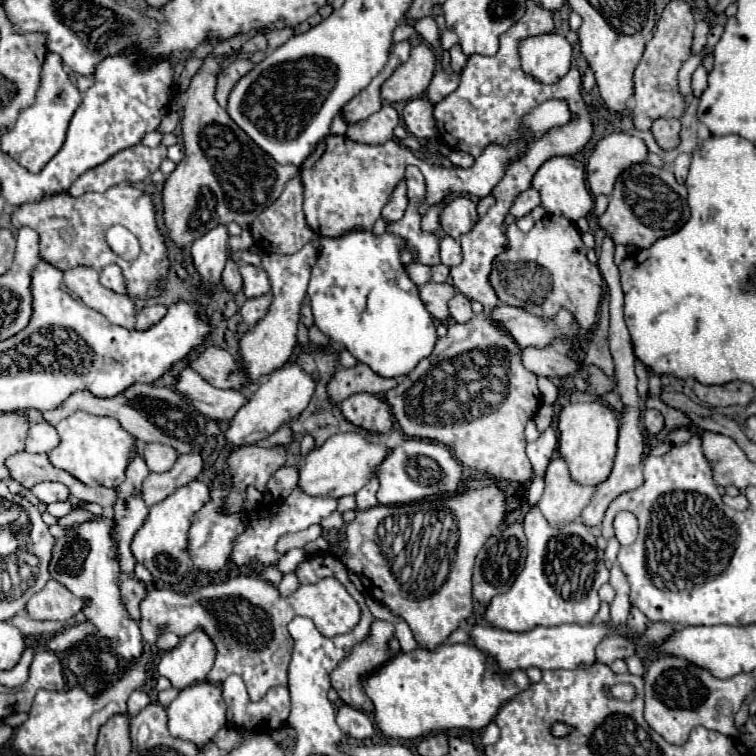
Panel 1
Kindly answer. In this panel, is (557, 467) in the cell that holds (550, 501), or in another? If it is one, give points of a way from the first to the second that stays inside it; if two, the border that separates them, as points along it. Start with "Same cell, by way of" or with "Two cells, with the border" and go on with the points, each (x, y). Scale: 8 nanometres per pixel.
Same cell, by way of (554, 485)

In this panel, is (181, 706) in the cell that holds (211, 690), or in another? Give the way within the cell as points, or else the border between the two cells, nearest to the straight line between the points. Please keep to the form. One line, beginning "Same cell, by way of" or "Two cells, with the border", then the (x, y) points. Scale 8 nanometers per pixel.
Same cell, by way of (196, 694)

